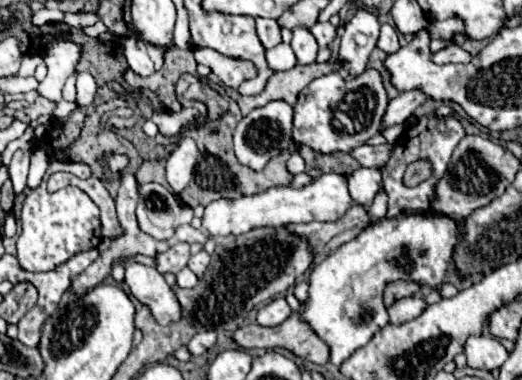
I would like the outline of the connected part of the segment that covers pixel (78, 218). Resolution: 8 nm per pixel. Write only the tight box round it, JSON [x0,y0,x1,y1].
[16,161,102,271]

